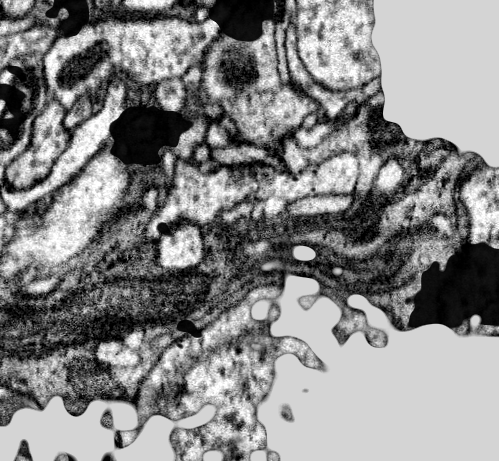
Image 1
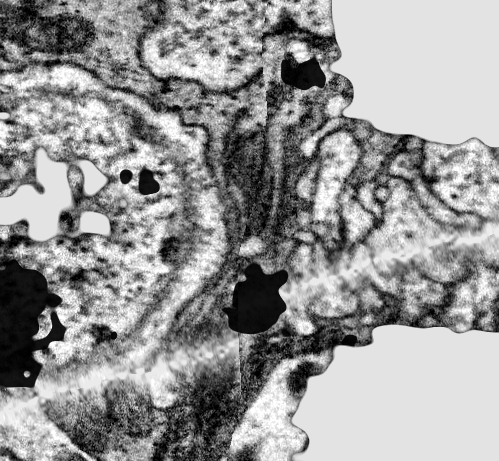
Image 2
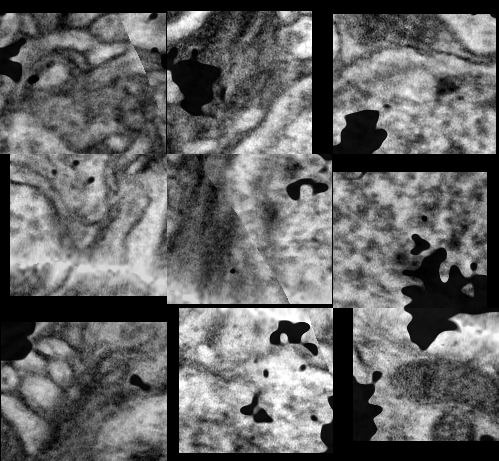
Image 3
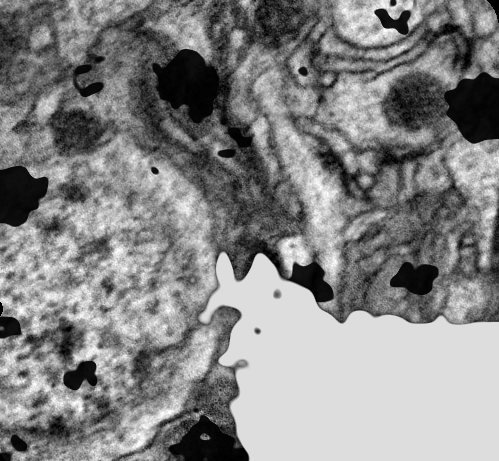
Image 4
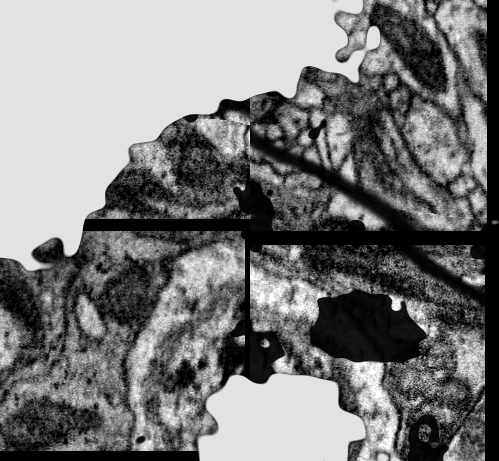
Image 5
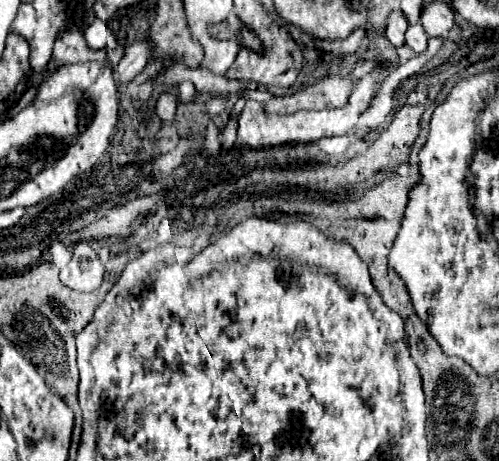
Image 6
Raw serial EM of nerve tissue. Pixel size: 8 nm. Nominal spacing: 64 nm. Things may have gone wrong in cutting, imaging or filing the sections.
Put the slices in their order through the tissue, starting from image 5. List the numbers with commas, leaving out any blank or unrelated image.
5, 4, 1, 2, 3, 6

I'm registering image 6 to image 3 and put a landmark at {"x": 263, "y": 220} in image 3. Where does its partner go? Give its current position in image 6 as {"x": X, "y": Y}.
{"x": 293, "y": 268}

